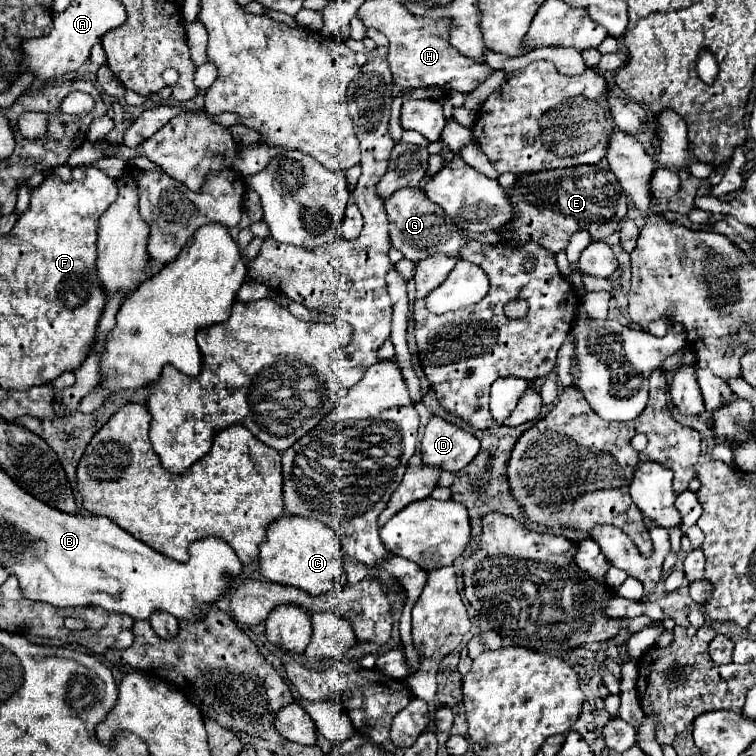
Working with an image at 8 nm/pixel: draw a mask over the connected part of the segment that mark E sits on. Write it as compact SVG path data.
M577 165L565 169L541 169L537 173L525 173L517 177L517 183L505 189L505 195L513 207L513 217L507 225L509 245L535 241L551 255L563 251L575 231L589 231L591 241L605 241L617 231L619 223L627 215L625 191L617 183L611 169L597 165Z

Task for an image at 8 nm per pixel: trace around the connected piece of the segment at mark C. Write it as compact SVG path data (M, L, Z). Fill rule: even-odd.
M283 515L267 527L267 539L259 549L259 573L279 585L297 587L309 595L321 595L331 589L347 585L347 575L343 569L345 551L339 545L337 535L317 523L315 519L301 519L293 515Z

